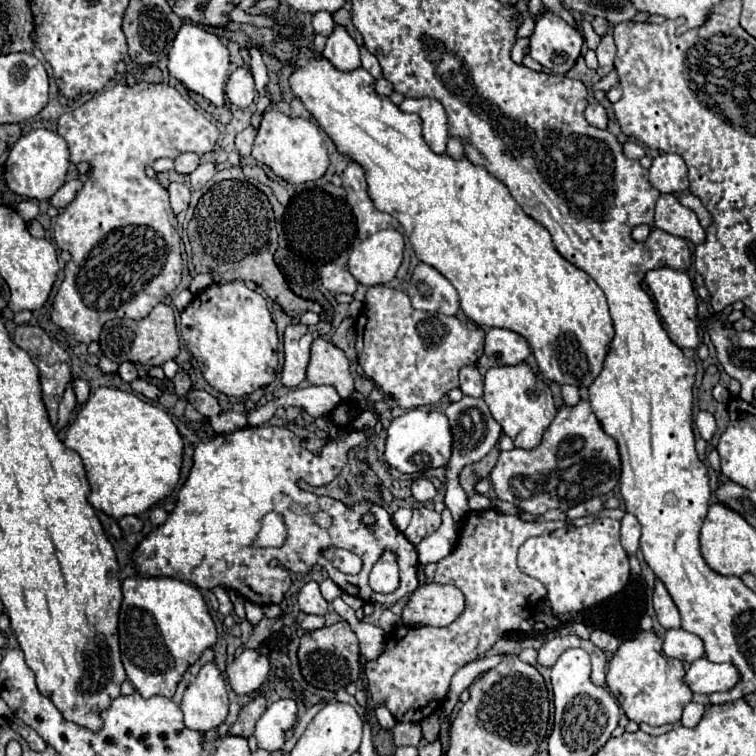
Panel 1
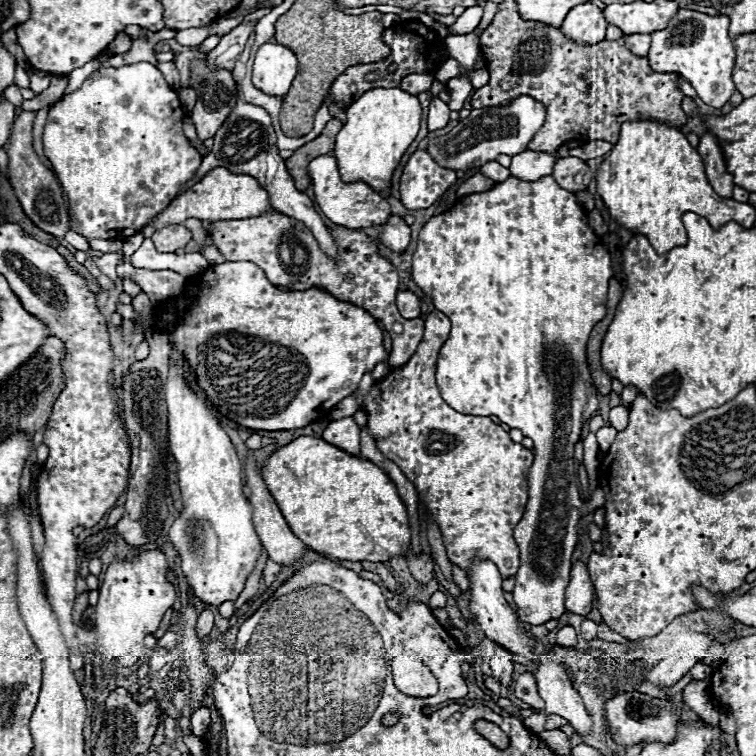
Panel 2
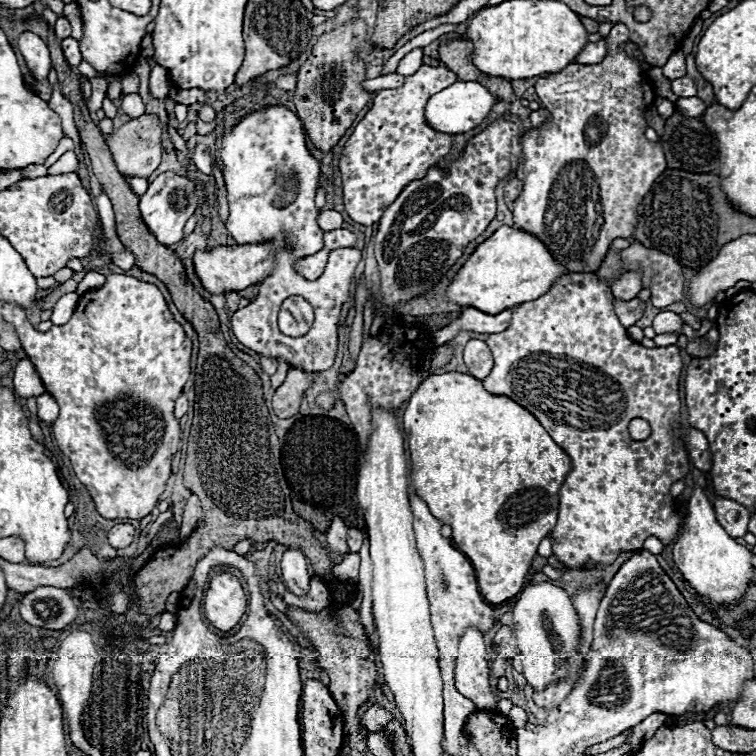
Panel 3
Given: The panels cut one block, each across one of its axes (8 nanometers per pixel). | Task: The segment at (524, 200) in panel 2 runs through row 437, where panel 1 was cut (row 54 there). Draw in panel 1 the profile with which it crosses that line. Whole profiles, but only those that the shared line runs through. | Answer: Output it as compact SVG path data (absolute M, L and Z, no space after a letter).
M548 8L536 16L536 28L528 40L528 54L552 74L566 74L584 44L582 34Z

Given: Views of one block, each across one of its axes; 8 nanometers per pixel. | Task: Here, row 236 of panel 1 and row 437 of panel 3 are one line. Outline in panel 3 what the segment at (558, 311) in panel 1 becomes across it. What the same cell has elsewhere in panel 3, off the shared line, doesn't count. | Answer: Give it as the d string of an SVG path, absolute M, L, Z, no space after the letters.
M444 372L444 374L428 376L418 386L418 390L412 394L412 398L408 402L408 408L404 412L404 430L408 432L408 444L410 444L410 454L412 454L412 484L416 488L416 494L428 504L430 512L436 518L440 518L442 524L450 524L452 526L452 540L456 542L458 550L462 550L464 556L472 562L472 566L476 570L476 580L478 580L480 594L488 602L492 602L492 604L502 604L508 598L516 596L522 590L524 582L526 582L526 574L528 574L532 558L534 558L534 554L538 550L538 544L556 526L556 518L558 518L558 490L560 490L560 486L564 484L566 476L572 470L570 456L550 438L550 434L544 430L544 426L538 422L538 418L530 410L526 410L524 406L516 404L508 396L500 396L500 394L488 392L482 386L480 380L476 380L470 374L462 374L462 372Z

